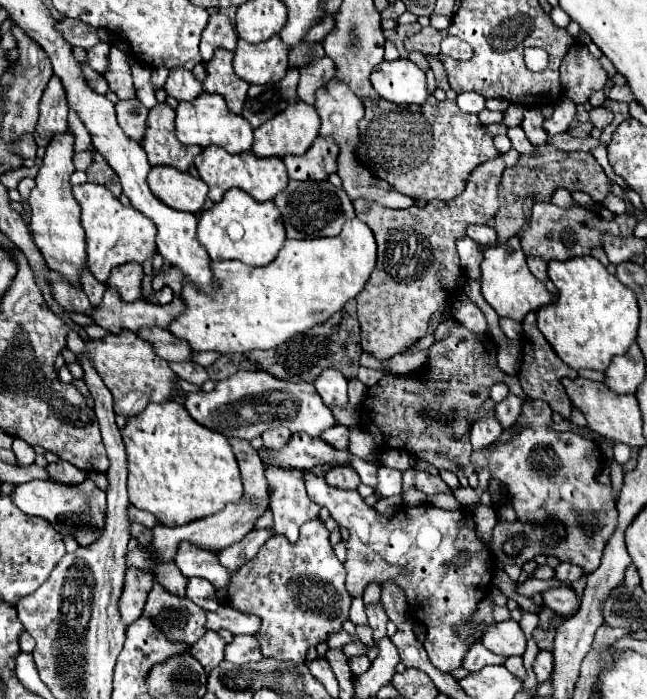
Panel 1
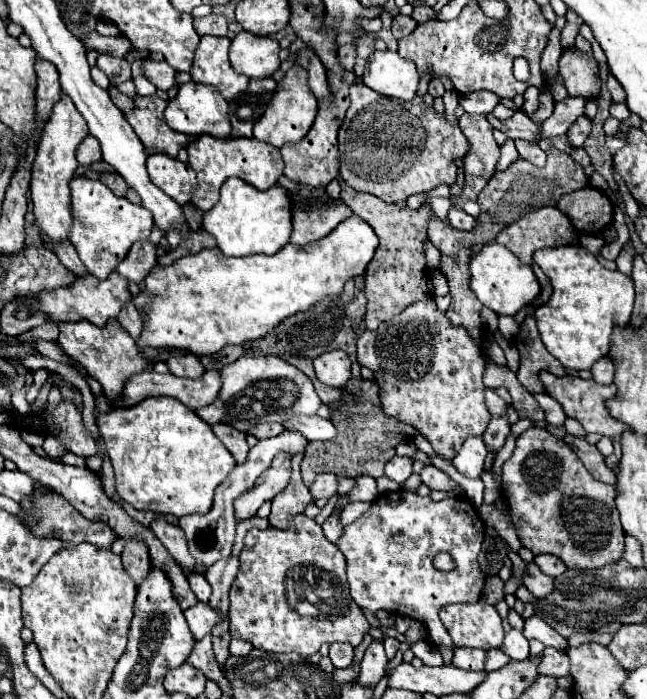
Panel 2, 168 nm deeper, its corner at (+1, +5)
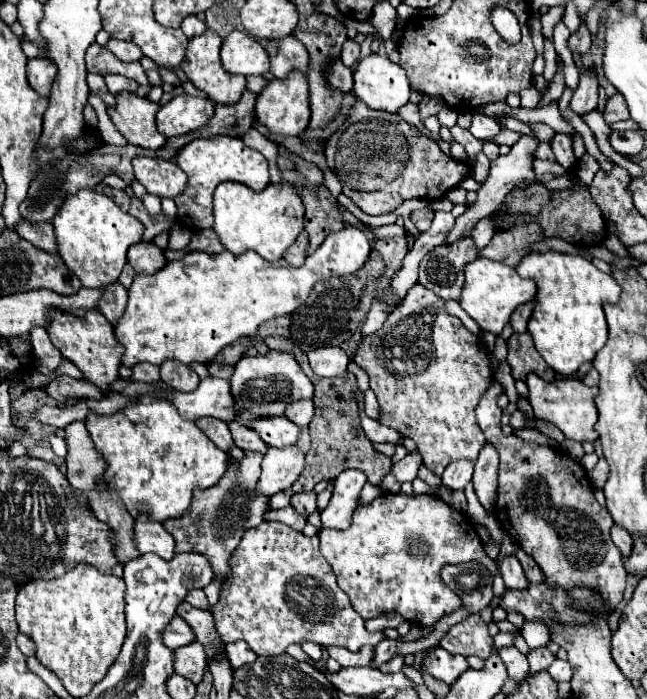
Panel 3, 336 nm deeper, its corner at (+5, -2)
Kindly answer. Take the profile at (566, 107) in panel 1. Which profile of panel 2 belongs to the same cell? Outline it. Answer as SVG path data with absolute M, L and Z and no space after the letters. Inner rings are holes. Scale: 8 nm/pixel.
M514 112L514 116L508 120L498 120L494 114L486 114L486 118L496 130L504 132L510 140L528 140L534 138L540 130L540 124L534 124L524 112Z

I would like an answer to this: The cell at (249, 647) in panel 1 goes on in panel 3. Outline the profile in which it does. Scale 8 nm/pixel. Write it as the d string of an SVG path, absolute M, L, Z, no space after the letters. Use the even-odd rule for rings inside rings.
M236 641L236 643L228 643L226 647L226 655L228 655L228 661L234 669L246 665L246 663L252 663L258 655L252 653L252 649L248 649L248 645L244 645L244 641Z

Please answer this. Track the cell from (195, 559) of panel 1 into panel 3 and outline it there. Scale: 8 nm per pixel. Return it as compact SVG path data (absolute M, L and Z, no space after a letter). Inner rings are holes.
M146 517L136 519L136 547L140 547L140 553L156 553L166 561L176 553L174 537L162 527L162 523L148 521Z

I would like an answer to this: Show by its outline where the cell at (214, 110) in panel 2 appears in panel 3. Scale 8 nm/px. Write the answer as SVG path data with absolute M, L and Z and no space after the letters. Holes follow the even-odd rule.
M182 93L160 107L156 125L158 131L166 137L186 135L206 125L212 113L214 113L214 103L210 99Z

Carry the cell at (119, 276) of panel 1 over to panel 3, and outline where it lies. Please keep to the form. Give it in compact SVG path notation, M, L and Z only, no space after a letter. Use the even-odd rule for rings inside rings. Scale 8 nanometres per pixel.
M142 241L128 249L128 265L136 273L154 275L158 269L166 265L166 257L164 257L164 251L158 249L152 241Z

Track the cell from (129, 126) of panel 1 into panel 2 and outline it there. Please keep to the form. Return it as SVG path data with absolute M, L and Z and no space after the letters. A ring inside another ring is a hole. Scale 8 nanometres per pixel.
M110 86L110 88L108 88L108 94L110 94L112 102L114 102L120 110L124 110L124 112L132 110L132 98L128 98L126 94L122 94L122 92L120 92L120 90L116 90L114 86Z

